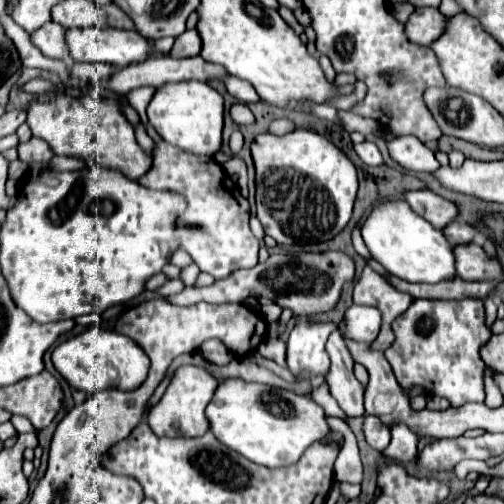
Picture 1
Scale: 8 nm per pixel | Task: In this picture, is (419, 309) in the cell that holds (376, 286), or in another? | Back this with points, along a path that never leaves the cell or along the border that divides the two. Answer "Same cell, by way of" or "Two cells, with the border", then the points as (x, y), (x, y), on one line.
Two cells, with the border (384, 353), (395, 340), (395, 332), (392, 328), (394, 320), (406, 312), (413, 299)

